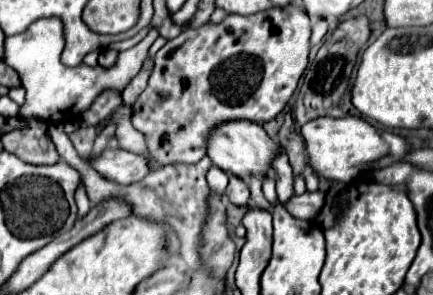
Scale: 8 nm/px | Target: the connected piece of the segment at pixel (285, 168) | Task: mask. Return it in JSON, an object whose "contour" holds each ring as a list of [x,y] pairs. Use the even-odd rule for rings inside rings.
{"contour":[[[280,148],[280,158],[276,158],[276,162],[272,164],[272,172],[274,172],[274,180],[276,180],[276,192],[278,192],[278,200],[284,204],[292,198],[292,168],[288,164],[288,156],[284,152],[284,148]]]}

